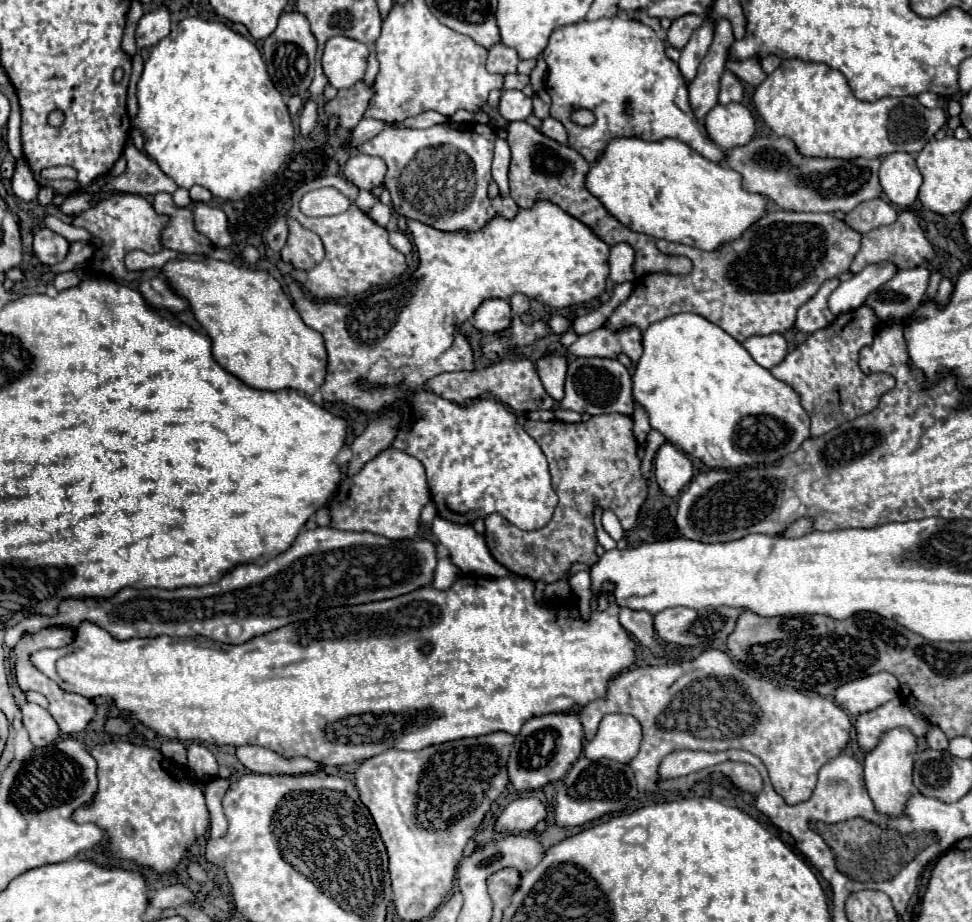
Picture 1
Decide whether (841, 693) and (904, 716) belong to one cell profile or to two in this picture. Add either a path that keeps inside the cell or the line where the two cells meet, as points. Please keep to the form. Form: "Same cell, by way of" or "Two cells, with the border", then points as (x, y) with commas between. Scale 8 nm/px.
Two cells, with the border (853, 718), (866, 713), (866, 711), (876, 710), (876, 707), (900, 697)

